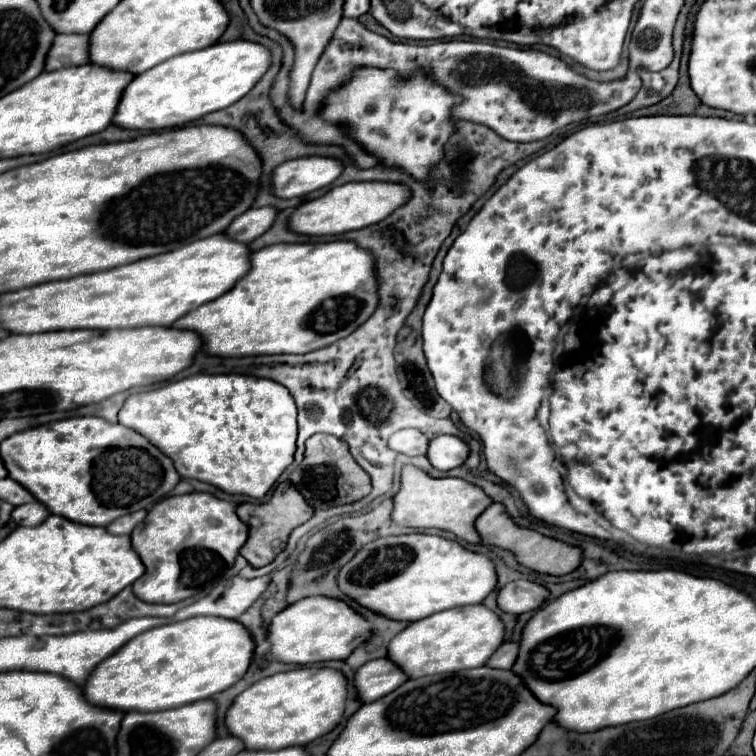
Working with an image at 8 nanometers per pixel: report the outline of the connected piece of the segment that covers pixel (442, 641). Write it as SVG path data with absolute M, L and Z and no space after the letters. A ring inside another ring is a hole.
M482 604L460 606L408 624L390 640L386 658L390 658L390 662L394 662L410 680L414 680L432 674L484 666L484 662L490 658L490 652L494 652L502 640L504 624L492 610Z

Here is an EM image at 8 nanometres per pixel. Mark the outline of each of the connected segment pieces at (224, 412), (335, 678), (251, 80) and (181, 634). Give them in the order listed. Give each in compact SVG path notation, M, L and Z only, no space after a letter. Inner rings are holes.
M196 374L162 388L132 394L118 422L136 428L172 458L182 478L200 480L226 494L262 498L294 462L296 404L288 388L244 374Z
M296 668L290 672L280 672L258 680L230 704L224 724L232 736L238 736L244 750L282 750L286 746L304 746L324 734L328 734L344 714L346 702L346 678L342 672L332 668Z
M218 42L204 50L170 58L132 78L124 88L112 122L130 130L166 130L190 124L210 112L228 108L246 96L270 68L270 50L256 42Z
M214 616L190 618L152 628L124 644L94 668L82 694L90 704L118 712L170 710L210 698L236 684L248 670L252 652L254 642L242 624Z

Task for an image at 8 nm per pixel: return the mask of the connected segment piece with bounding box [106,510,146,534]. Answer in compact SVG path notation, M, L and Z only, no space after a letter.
M138 510L130 516L122 516L122 518L114 520L112 524L106 526L106 530L110 530L112 534L130 534L144 518L146 518L146 510Z

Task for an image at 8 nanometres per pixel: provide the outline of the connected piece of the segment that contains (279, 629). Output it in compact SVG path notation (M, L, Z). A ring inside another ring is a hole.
M310 596L286 606L272 618L268 626L268 652L278 662L300 666L344 660L366 636L370 636L366 620L346 602L326 596Z

